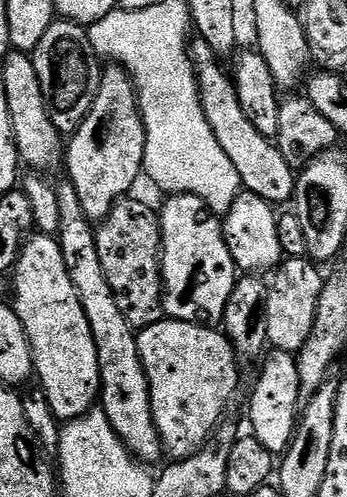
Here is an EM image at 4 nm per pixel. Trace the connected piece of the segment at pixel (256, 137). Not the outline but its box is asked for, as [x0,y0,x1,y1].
[191,40,297,204]

